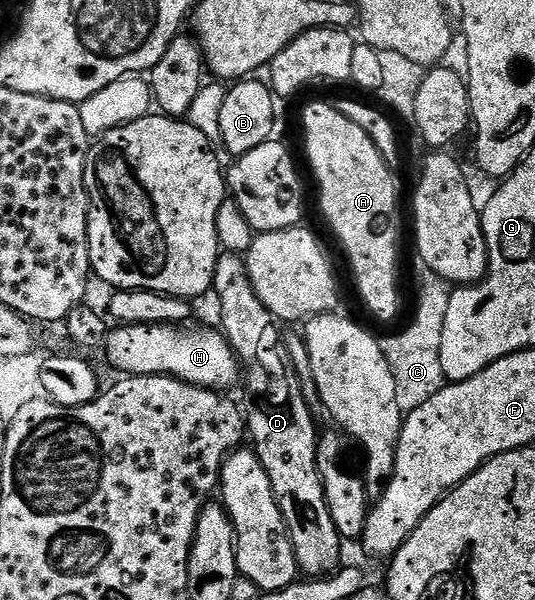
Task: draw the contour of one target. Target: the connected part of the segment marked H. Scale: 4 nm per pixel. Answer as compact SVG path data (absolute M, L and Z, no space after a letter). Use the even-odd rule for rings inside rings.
M172 324L169 326L121 326L116 325L114 327L115 331L107 338L107 358L116 366L117 369L123 370L124 375L127 376L138 376L141 374L162 374L164 376L170 376L173 378L178 378L180 382L188 382L194 386L203 386L207 390L217 390L220 392L230 391L230 386L234 384L235 381L240 381L241 378L241 363L238 358L235 357L235 351L231 349L227 339L223 337L222 333L218 329L215 330L183 330L187 328L180 328L178 325Z

